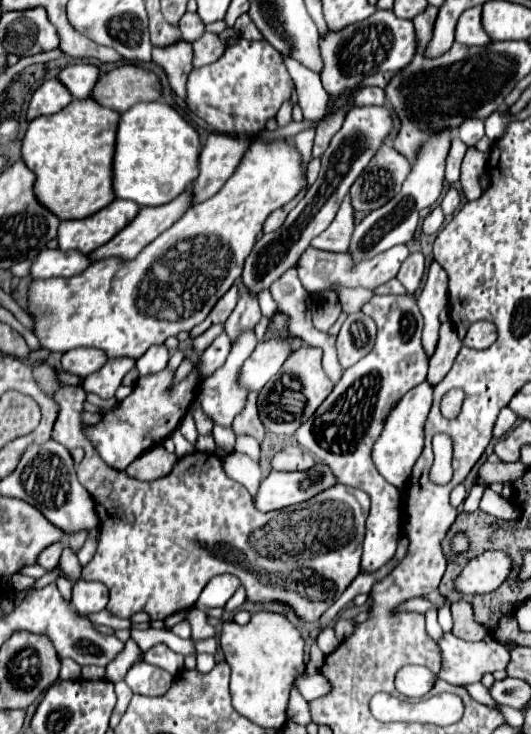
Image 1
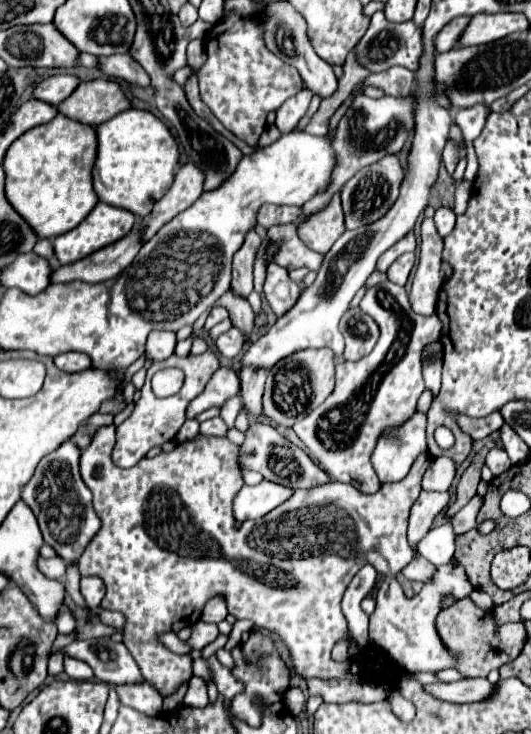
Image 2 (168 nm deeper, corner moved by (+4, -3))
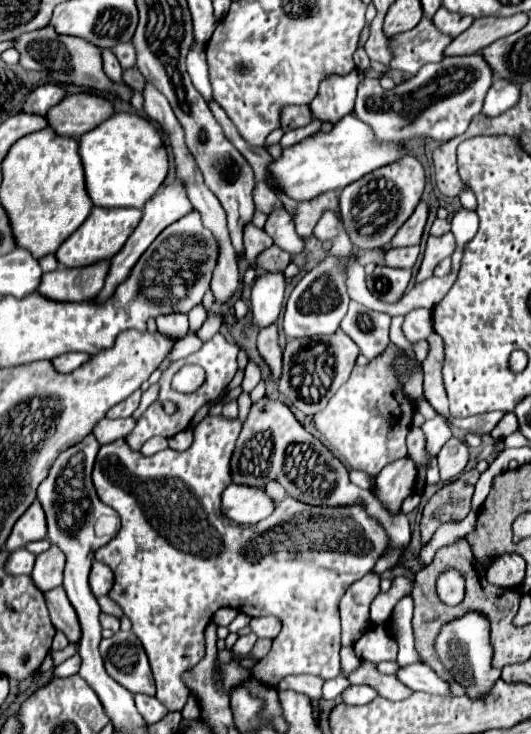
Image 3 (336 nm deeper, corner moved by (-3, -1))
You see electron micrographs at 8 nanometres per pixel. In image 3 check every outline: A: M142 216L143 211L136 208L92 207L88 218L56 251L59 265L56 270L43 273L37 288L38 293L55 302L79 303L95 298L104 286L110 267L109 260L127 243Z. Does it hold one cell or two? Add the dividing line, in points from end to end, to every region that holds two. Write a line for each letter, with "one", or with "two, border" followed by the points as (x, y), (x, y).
A: two, border (108, 261), (101, 260), (84, 267), (75, 268), (59, 265)

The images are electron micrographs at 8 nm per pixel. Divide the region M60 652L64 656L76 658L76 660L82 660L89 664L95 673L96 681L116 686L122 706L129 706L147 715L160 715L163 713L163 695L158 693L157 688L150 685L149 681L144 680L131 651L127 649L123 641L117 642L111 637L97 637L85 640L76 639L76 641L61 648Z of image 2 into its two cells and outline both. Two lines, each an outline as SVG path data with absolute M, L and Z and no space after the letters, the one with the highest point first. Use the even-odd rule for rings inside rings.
M97 637L71 642L60 649L64 656L82 660L91 666L95 680L110 685L132 685L144 680L137 663L123 641Z
M149 681L134 683L132 685L116 686L119 701L122 706L129 706L142 714L160 715L162 714L163 695L158 693L155 686Z

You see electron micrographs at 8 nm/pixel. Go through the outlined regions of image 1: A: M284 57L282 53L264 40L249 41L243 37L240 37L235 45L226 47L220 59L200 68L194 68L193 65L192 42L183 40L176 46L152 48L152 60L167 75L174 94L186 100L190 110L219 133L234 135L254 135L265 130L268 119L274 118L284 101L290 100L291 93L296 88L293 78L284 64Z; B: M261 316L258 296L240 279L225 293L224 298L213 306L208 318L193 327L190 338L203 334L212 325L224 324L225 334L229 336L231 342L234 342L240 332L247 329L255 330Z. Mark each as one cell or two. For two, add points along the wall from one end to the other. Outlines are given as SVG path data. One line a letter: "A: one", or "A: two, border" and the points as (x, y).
A: two, border (193, 67), (186, 80), (186, 99)
B: two, border (236, 284), (237, 300), (225, 323)

